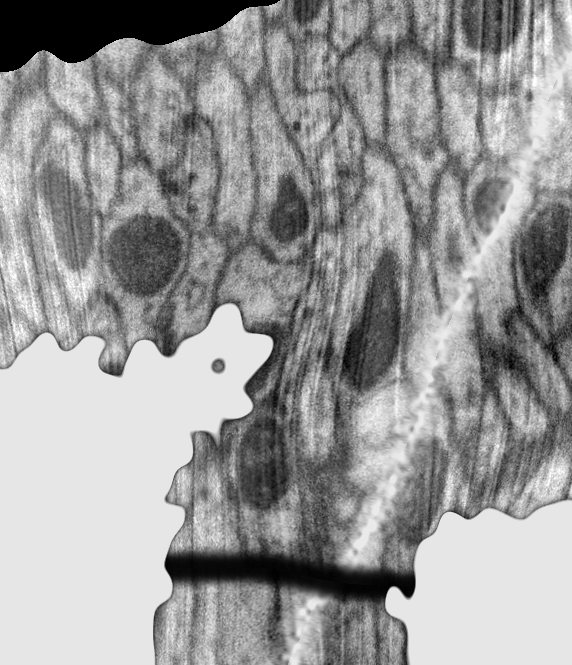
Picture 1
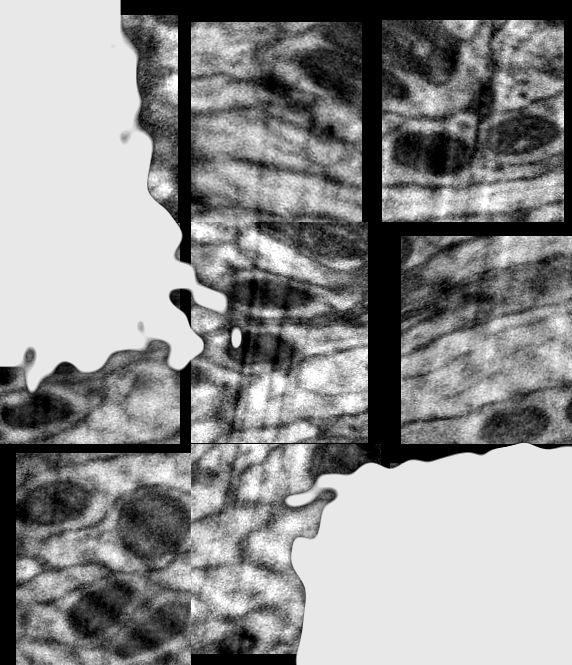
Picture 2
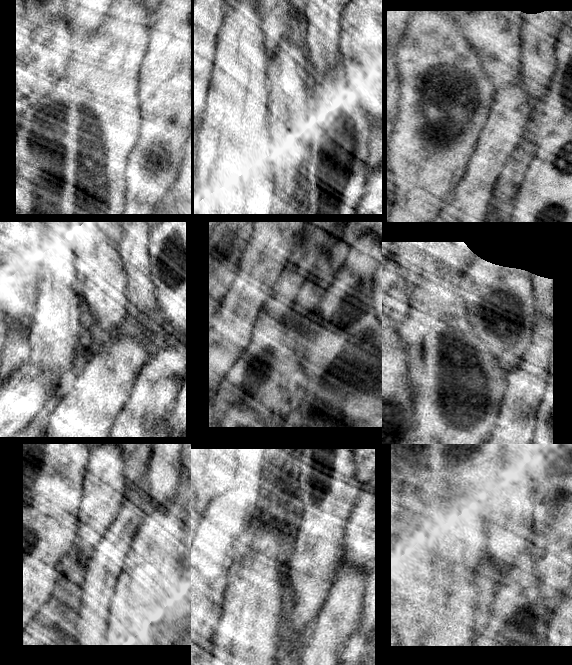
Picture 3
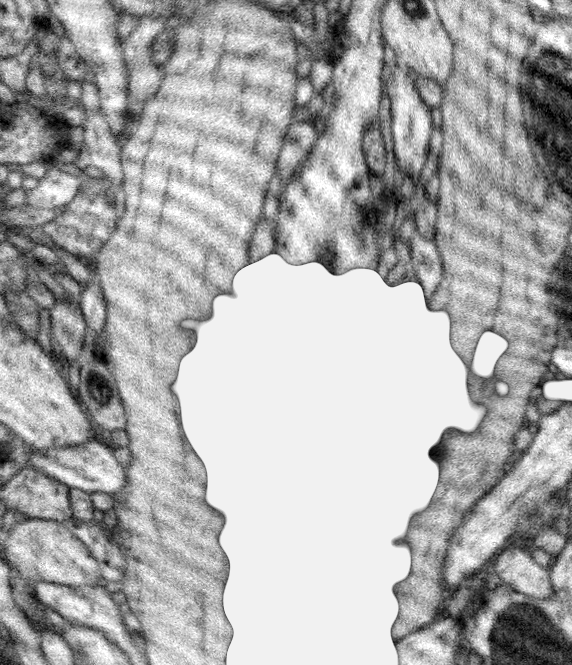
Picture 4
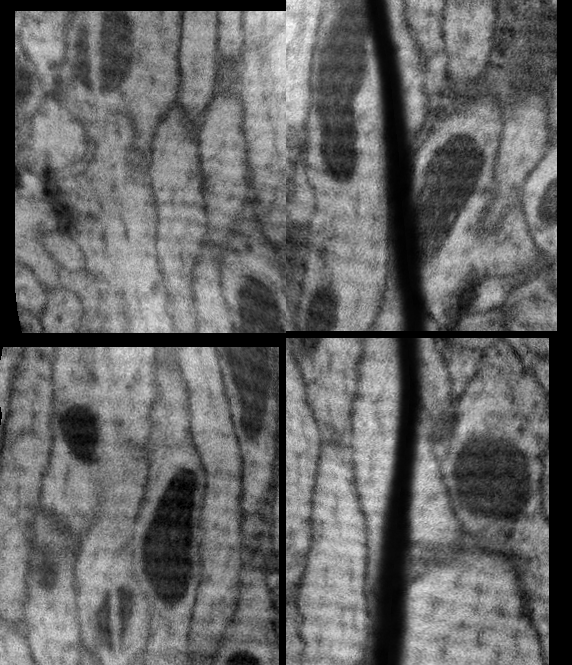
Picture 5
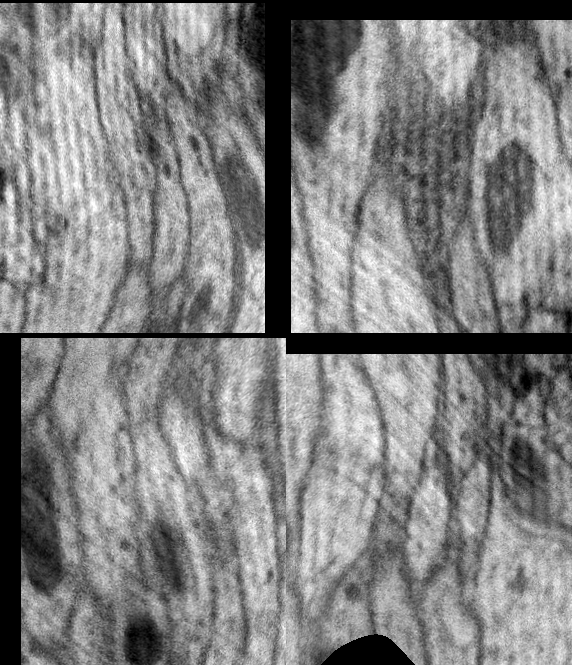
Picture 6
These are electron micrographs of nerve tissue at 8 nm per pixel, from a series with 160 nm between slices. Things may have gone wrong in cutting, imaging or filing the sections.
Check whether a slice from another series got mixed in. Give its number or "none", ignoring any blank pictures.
4

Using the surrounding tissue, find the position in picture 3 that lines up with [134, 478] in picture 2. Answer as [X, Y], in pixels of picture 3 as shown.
[419, 197]

